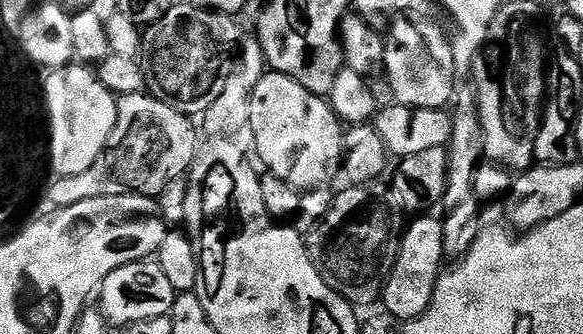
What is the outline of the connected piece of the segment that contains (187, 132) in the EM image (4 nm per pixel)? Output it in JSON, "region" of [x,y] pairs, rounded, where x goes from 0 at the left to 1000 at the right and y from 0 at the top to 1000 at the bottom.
{"region":[[[254,275],[206,284],[197,383],[170,479],[141,521],[93,530],[93,545],[81,557],[81,593],[98,623],[136,611],[136,599],[196,593],[206,581],[244,581],[249,593],[268,596],[293,539],[322,524],[341,458],[341,389],[324,365],[329,365],[326,344],[309,341]]]}

